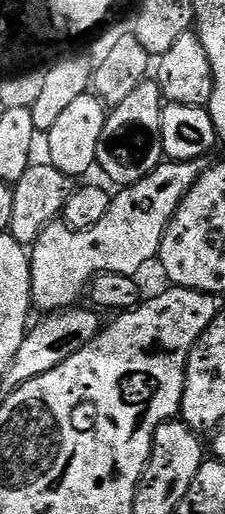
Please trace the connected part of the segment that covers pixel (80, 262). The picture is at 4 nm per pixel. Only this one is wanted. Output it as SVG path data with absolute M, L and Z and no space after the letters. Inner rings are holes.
M204 160L161 162L146 178L121 187L113 195L106 218L86 232L78 232L63 222L46 225L30 248L33 305L44 314L71 309L98 274L109 272L135 277L139 268L146 267L151 260L153 263L159 257L168 223L205 167Z

